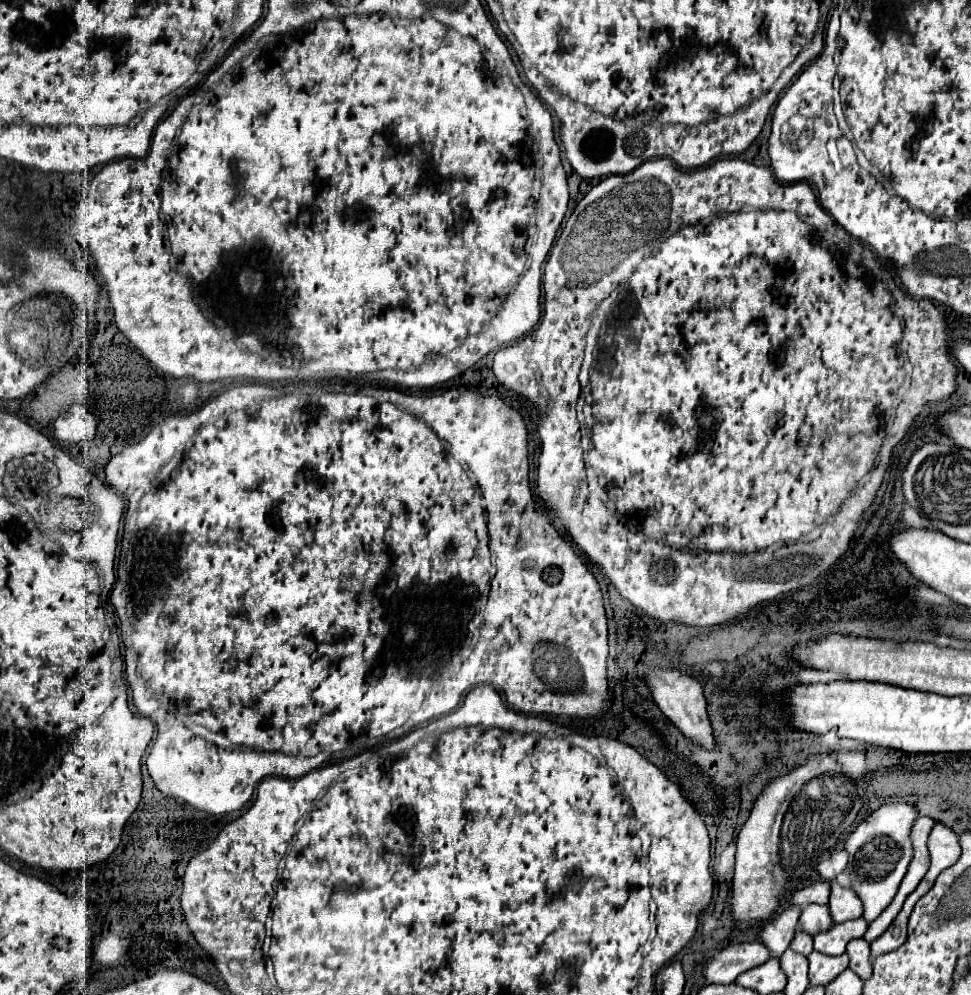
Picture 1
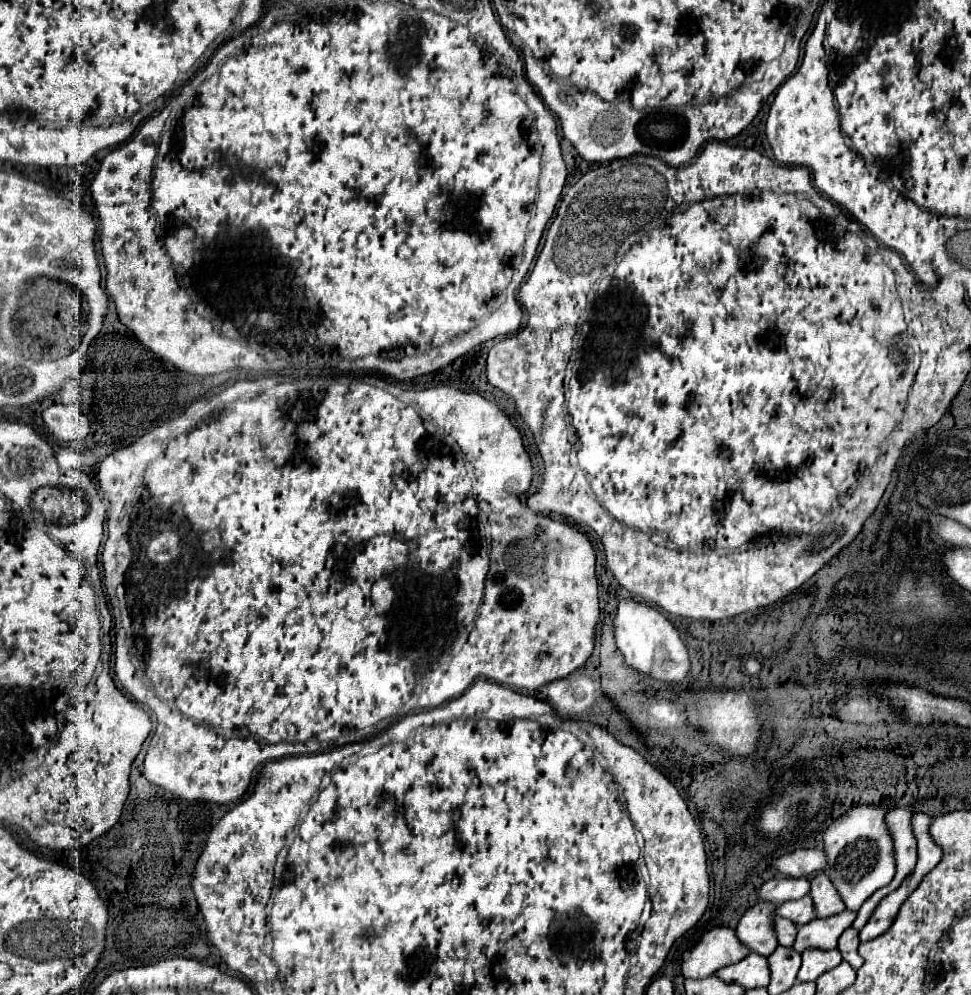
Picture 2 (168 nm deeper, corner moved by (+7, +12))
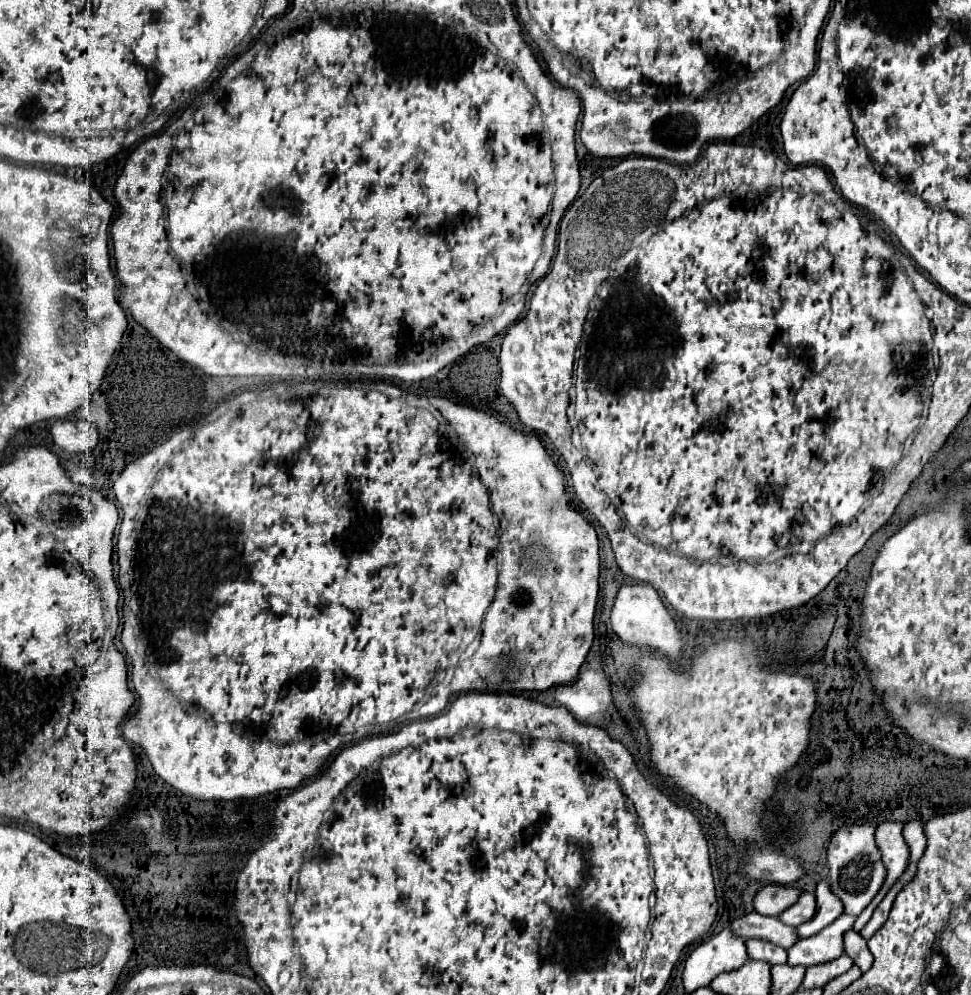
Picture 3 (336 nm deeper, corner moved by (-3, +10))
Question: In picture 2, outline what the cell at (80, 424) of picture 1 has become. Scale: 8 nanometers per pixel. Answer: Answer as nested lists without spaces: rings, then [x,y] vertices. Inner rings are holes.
[[[52,404],[42,412],[42,418],[46,428],[52,432],[52,436],[62,442],[82,440],[90,432],[88,418],[82,414],[78,406]]]

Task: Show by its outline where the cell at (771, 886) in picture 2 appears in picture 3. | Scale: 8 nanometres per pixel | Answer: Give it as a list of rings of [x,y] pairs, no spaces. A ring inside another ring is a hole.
[[[768,884],[764,886],[756,898],[754,898],[754,910],[758,914],[768,914],[768,916],[776,916],[780,912],[784,912],[786,908],[790,908],[802,894],[800,888],[794,886],[778,886],[778,884]]]

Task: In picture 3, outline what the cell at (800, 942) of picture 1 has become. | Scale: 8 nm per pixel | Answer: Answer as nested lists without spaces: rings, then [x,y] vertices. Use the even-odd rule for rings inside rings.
[[[750,912],[750,914],[734,920],[732,932],[744,940],[764,938],[764,940],[770,940],[770,942],[786,948],[786,950],[800,940],[796,934],[796,928],[784,924],[778,916],[762,916],[758,912]]]

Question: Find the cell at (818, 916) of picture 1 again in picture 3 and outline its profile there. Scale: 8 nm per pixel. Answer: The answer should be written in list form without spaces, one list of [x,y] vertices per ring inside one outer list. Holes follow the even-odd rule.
[[[804,892],[794,906],[790,906],[780,914],[780,920],[786,922],[788,926],[800,926],[808,922],[814,916],[814,912],[816,912],[816,896],[812,892]]]

